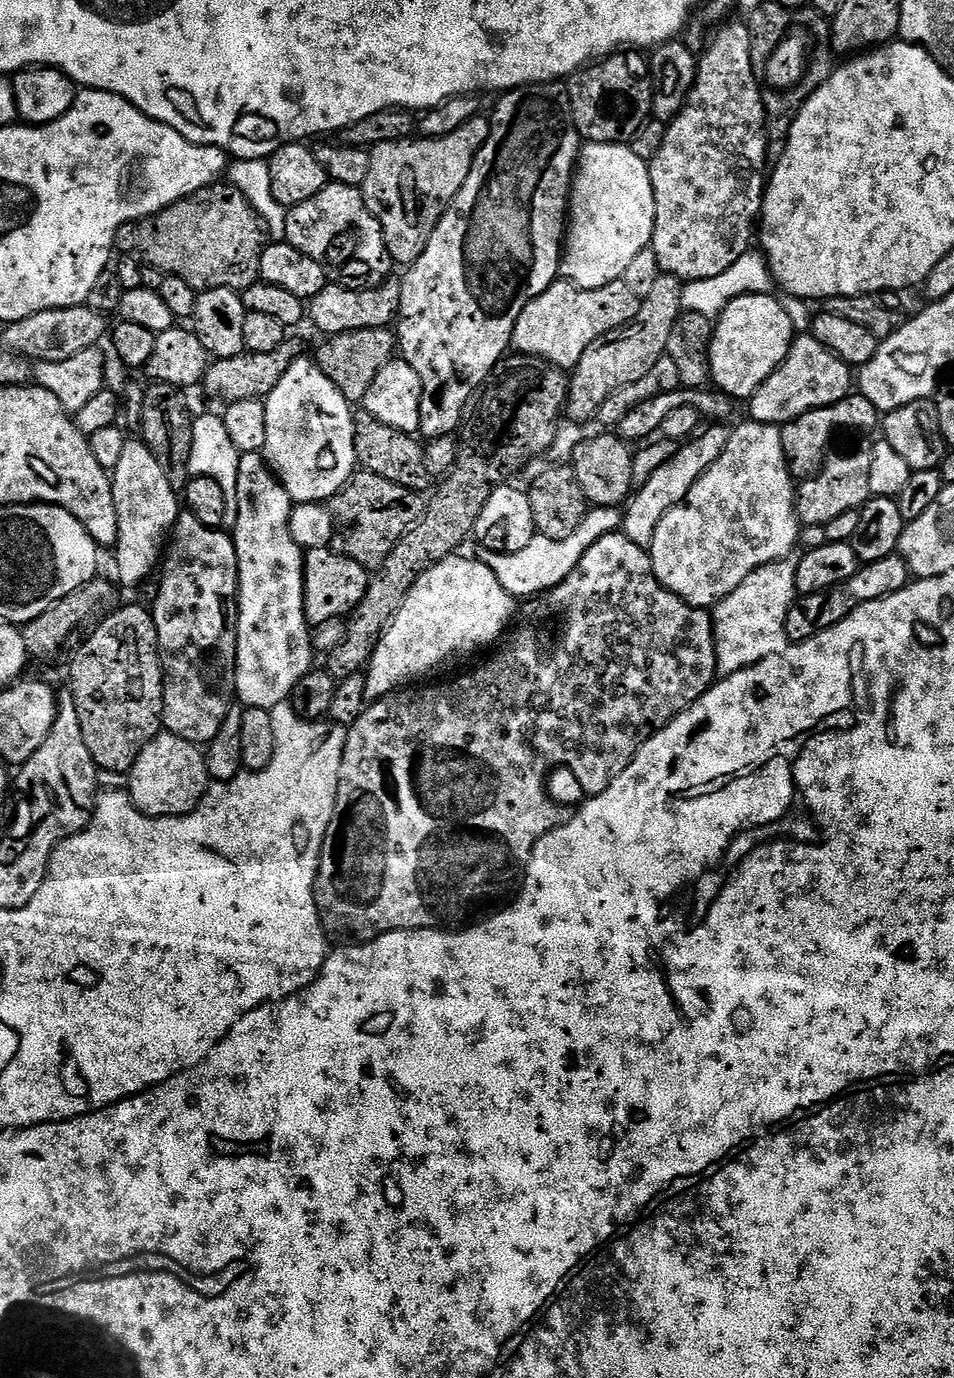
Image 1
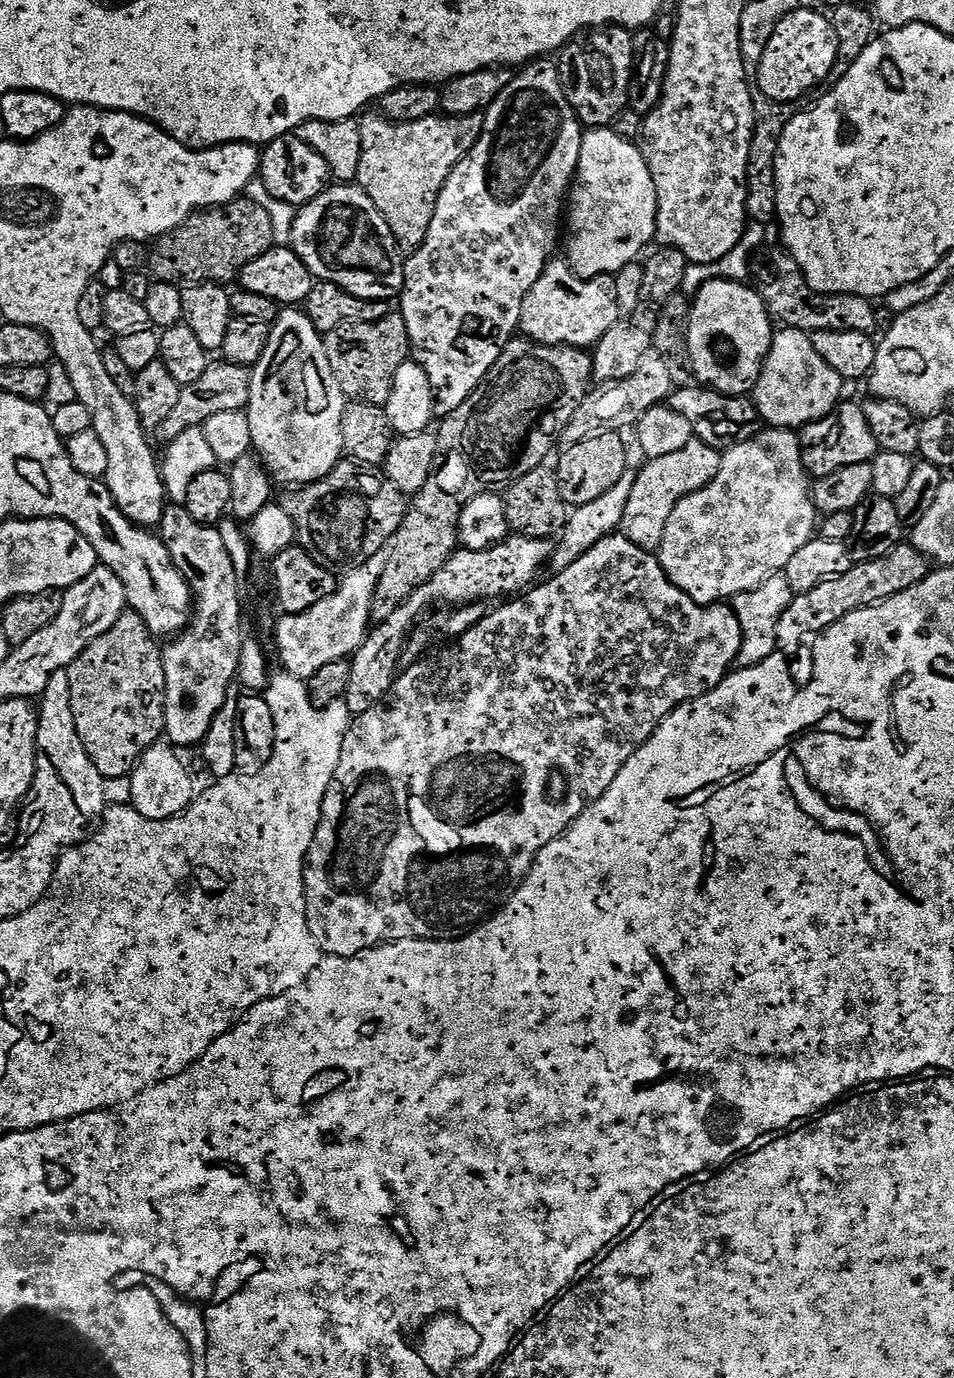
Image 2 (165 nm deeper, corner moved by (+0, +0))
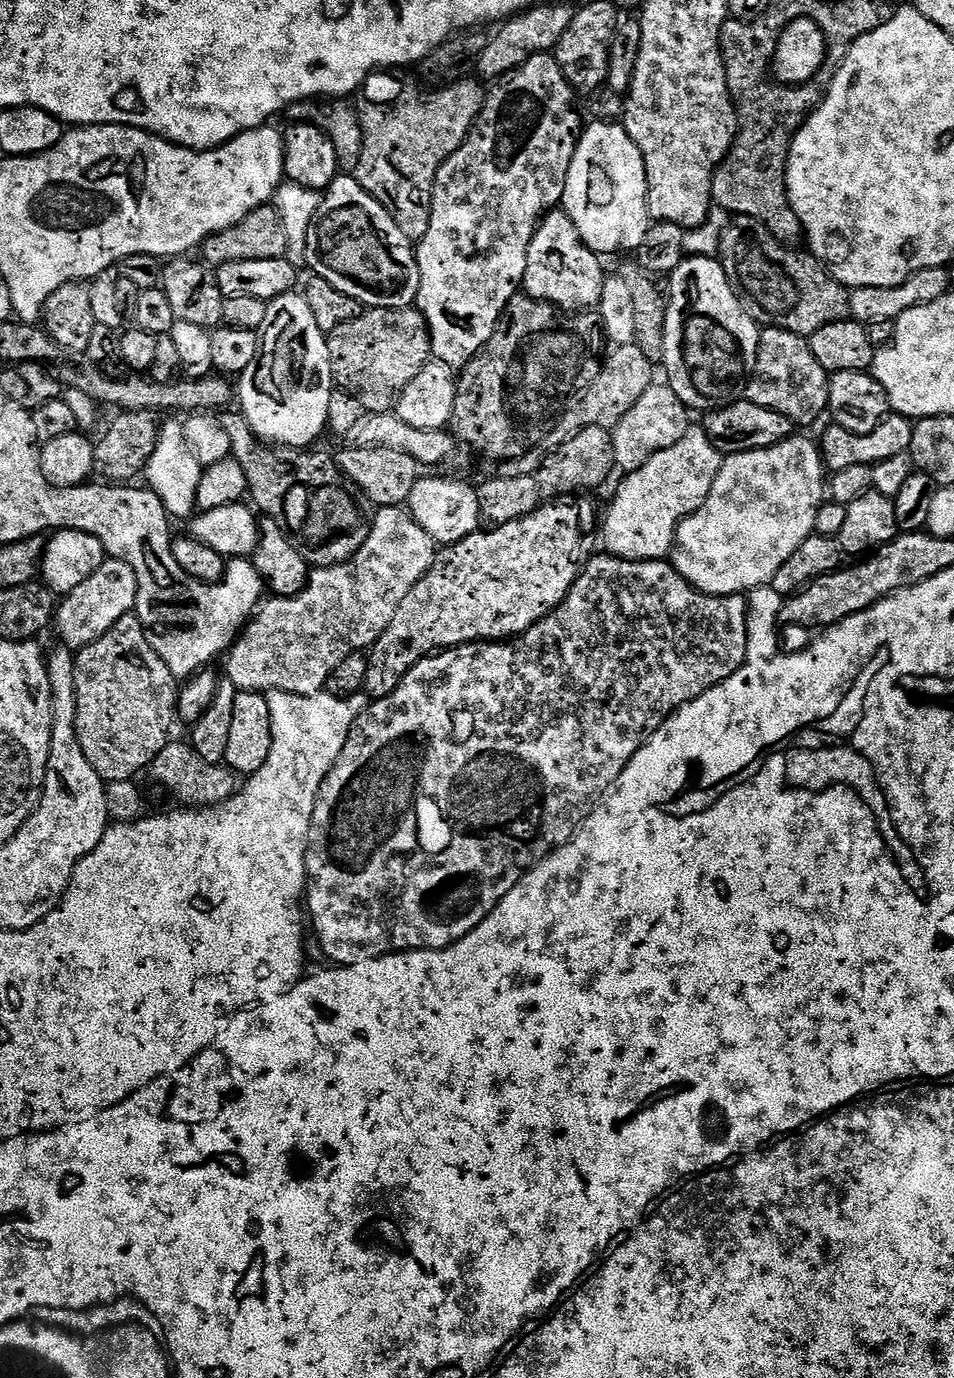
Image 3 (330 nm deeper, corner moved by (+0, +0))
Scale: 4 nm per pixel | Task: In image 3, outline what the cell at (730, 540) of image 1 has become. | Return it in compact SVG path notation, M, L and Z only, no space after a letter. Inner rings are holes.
M794 434L790 439L778 442L778 446L724 456L722 466L718 470L718 478L714 478L714 486L710 486L710 494L706 498L706 502L702 502L702 506L698 506L698 510L694 510L694 514L687 516L678 526L676 542L670 553L670 563L687 584L697 588L699 592L704 592L707 596L738 596L748 594L754 588L771 585L774 574L778 574L778 570L786 562L786 558L790 558L790 554L794 554L794 550L798 550L798 546L802 546L802 542L806 542L808 537L817 531L816 519L820 516L820 503L823 502L824 496L826 500L826 469L820 449L813 441L811 444L806 437L800 436L800 434Z

